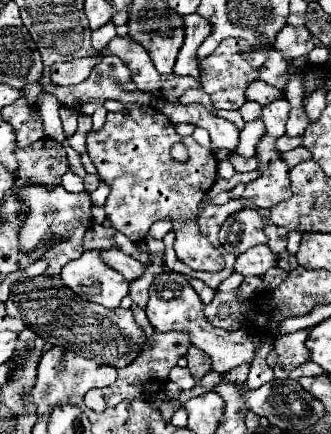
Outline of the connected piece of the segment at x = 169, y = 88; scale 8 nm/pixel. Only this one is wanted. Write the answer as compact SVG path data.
M116 36L110 40L106 50L100 54L114 54L118 56L132 72L132 80L138 86L138 90L148 92L152 96L158 96L162 100L168 100L172 104L180 104L180 96L190 88L200 88L200 82L192 76L178 76L178 74L158 74L154 68L148 52L144 46L134 42L128 36Z

